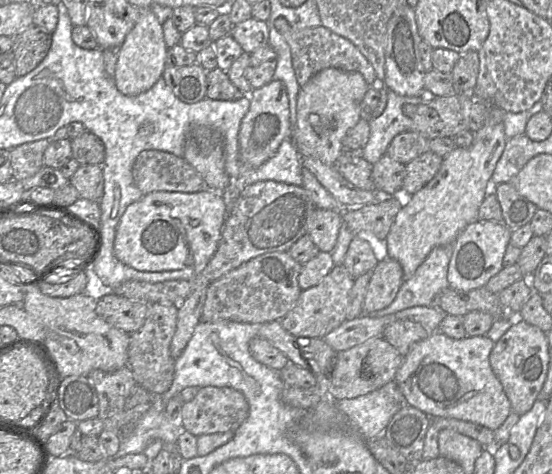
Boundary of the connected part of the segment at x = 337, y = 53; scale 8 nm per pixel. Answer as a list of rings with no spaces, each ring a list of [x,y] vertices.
[[[283,17],[275,19],[274,26],[290,48],[292,66],[300,87],[306,84],[316,73],[329,67],[345,71],[357,71],[363,75],[369,86],[372,86],[376,81],[375,70],[361,51],[350,40],[334,33],[327,27],[321,25],[296,29]]]

